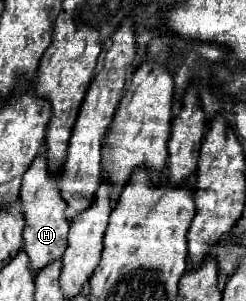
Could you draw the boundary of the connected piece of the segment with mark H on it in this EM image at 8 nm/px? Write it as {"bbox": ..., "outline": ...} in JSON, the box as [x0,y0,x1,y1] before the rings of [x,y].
{"bbox":[21,156,69,274],"outline":[[[37,156],[31,168],[23,176],[21,184],[21,214],[25,218],[25,228],[23,228],[23,250],[29,256],[29,268],[33,274],[43,270],[55,260],[63,258],[63,252],[67,248],[67,232],[69,232],[69,222],[65,218],[65,202],[59,194],[59,176],[49,174],[47,170],[47,160],[45,156]]]}

